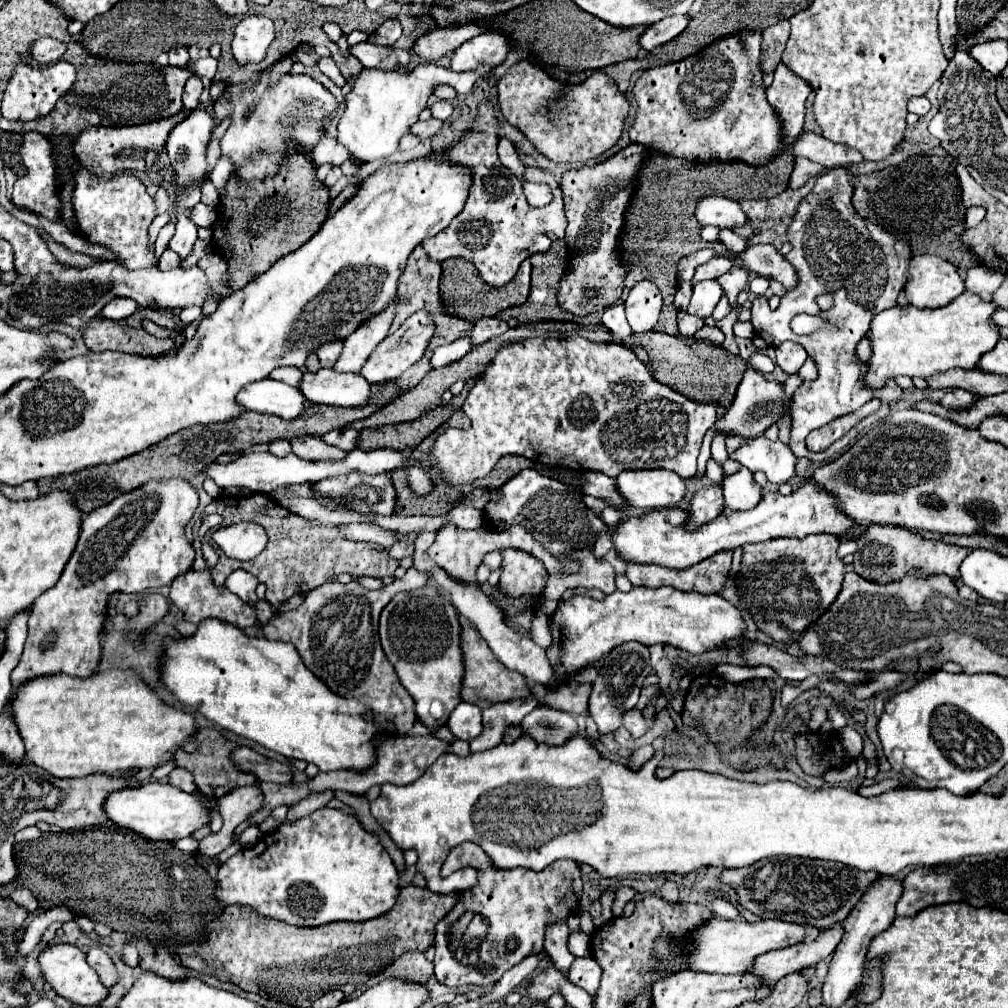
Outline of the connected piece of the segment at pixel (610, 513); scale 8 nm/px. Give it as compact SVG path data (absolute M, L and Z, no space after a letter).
M608 506L608 508L602 510L602 520L604 520L608 526L618 526L618 524L624 520L624 514Z

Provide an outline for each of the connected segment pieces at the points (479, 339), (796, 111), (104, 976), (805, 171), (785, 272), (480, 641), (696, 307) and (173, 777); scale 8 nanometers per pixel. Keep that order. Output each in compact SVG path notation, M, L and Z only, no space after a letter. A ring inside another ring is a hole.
M482 318L482 320L478 320L474 324L470 336L472 336L474 344L484 344L484 342L488 342L488 340L504 334L508 328L510 326L504 320L500 320L500 318Z
M780 64L774 72L774 82L766 90L766 100L774 108L780 124L782 124L782 150L796 140L802 132L804 124L804 102L812 88L794 72L788 72L784 64Z
M92 948L86 956L88 964L98 972L102 984L106 984L106 988L112 988L118 982L118 972L110 960L110 956L106 952L102 952L100 948Z
M796 158L796 164L794 164L794 172L792 172L792 178L790 178L790 188L796 190L796 188L802 188L810 178L822 174L826 168L822 164L816 164L812 160L806 160L806 158Z
M756 244L750 246L746 252L742 252L740 256L732 258L740 260L744 268L748 268L750 272L758 274L758 276L766 276L766 278L774 278L778 280L786 290L792 290L798 286L798 274L792 268L792 264L770 244Z
M464 626L462 628L462 652L464 652L464 680L462 680L462 700L476 704L478 708L488 708L492 704L498 702L506 702L506 700L522 700L526 696L530 696L530 688L528 682L522 674L508 670L488 648L488 644L484 642L484 638L474 630Z
M706 280L702 284L696 284L692 288L692 298L690 298L686 312L696 318L708 318L712 316L722 296L724 296L724 290L716 280Z
M174 768L168 774L168 782L178 786L184 792L194 792L196 790L196 784L194 784L194 780L192 780L192 776L190 776L190 772L186 768Z

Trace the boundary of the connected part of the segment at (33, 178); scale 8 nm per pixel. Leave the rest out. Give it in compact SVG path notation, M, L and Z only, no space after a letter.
M27 132L24 134L24 142L20 148L20 156L24 160L26 166L26 174L20 176L14 182L14 190L12 190L12 202L16 206L24 206L30 212L44 216L48 220L58 220L62 214L62 202L58 198L58 190L56 190L56 164L52 157L53 147L46 136L38 132Z

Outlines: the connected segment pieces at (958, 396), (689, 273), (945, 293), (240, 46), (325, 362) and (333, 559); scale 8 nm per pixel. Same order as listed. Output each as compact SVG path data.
M950 390L942 398L942 406L946 406L946 408L970 408L970 404L974 404L974 400L976 400L976 396L972 392Z
M698 250L688 256L685 256L678 262L678 280L688 282L694 276L696 266L706 263L716 254L712 250Z
M912 256L904 294L918 308L940 308L964 292L956 268L940 256Z
M246 16L234 30L232 52L238 64L260 62L272 42L272 22L260 16Z
M332 340L320 348L316 348L316 356L320 360L320 366L322 368L332 368L338 360L338 356L342 354L342 346L344 346L344 340Z
M250 494L246 496L220 496L212 500L204 508L204 512L218 512L224 516L224 522L234 520L252 520L260 524L266 534L268 534L268 544L266 548L248 562L236 562L230 560L228 556L220 554L218 564L212 568L212 578L214 584L222 586L226 576L234 572L236 568L248 570L258 578L258 582L266 584L266 600L274 606L280 608L288 598L294 594L304 594L310 592L312 588L318 588L332 580L338 574L350 574L352 578L362 578L362 576L374 576L374 578L384 578L384 576L394 576L394 570L400 566L400 560L394 560L386 550L374 550L368 542L352 542L346 540L336 526L326 526L326 524L314 524L298 514L292 514L278 504L274 504L272 498L266 494Z

